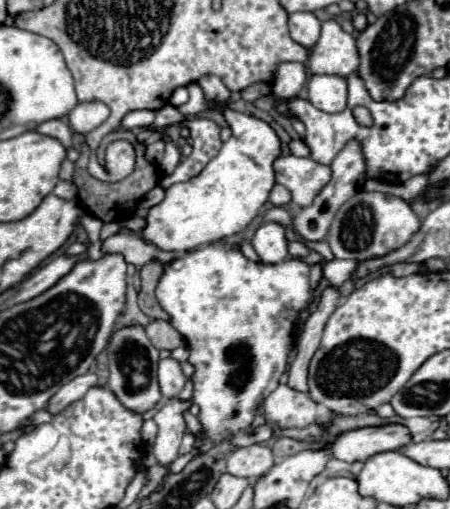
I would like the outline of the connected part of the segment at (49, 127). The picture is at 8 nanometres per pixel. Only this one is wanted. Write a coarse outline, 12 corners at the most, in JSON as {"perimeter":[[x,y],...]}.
{"perimeter":[[47,120],[37,132],[71,146],[71,128],[61,120]]}

